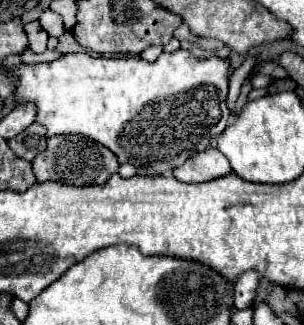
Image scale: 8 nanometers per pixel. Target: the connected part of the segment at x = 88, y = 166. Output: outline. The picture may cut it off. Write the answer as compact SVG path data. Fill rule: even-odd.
M58 135L48 139L48 147L44 153L40 153L34 161L34 175L38 183L44 181L56 181L62 185L104 185L108 175L116 173L120 163L118 157L106 149L104 145L98 145L96 141L90 141L86 137L78 135Z

